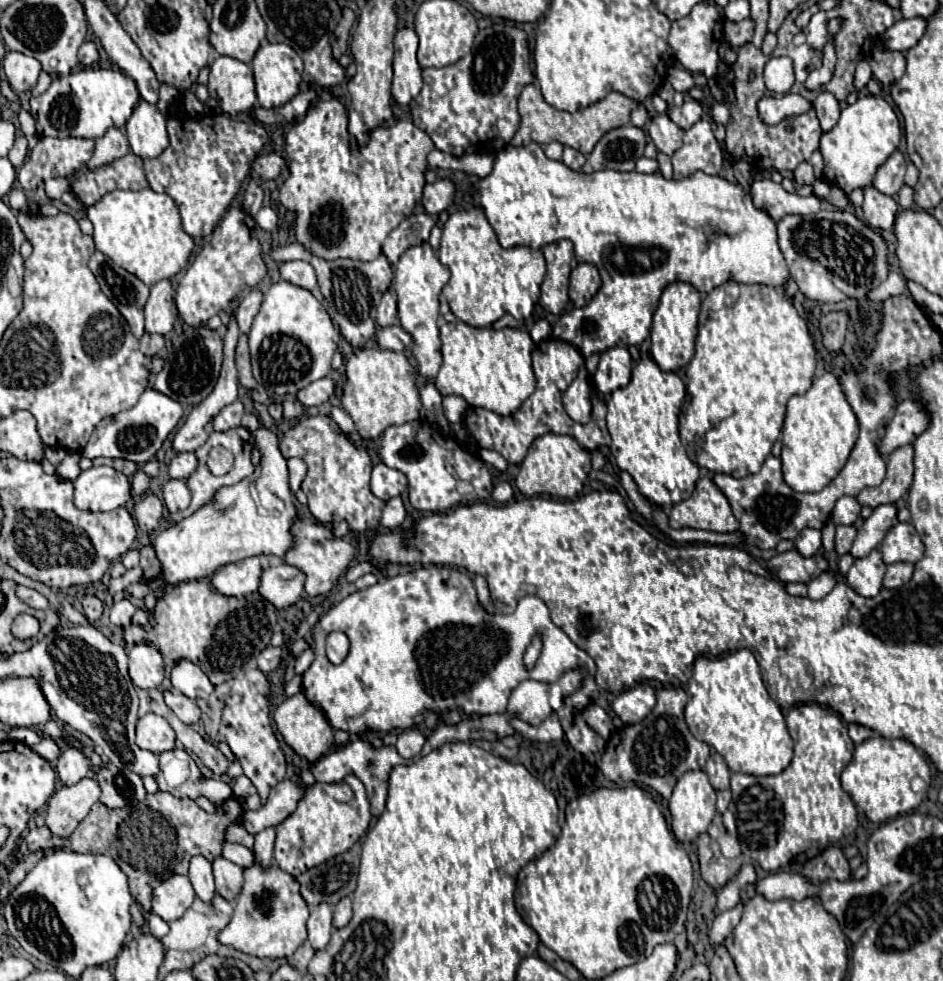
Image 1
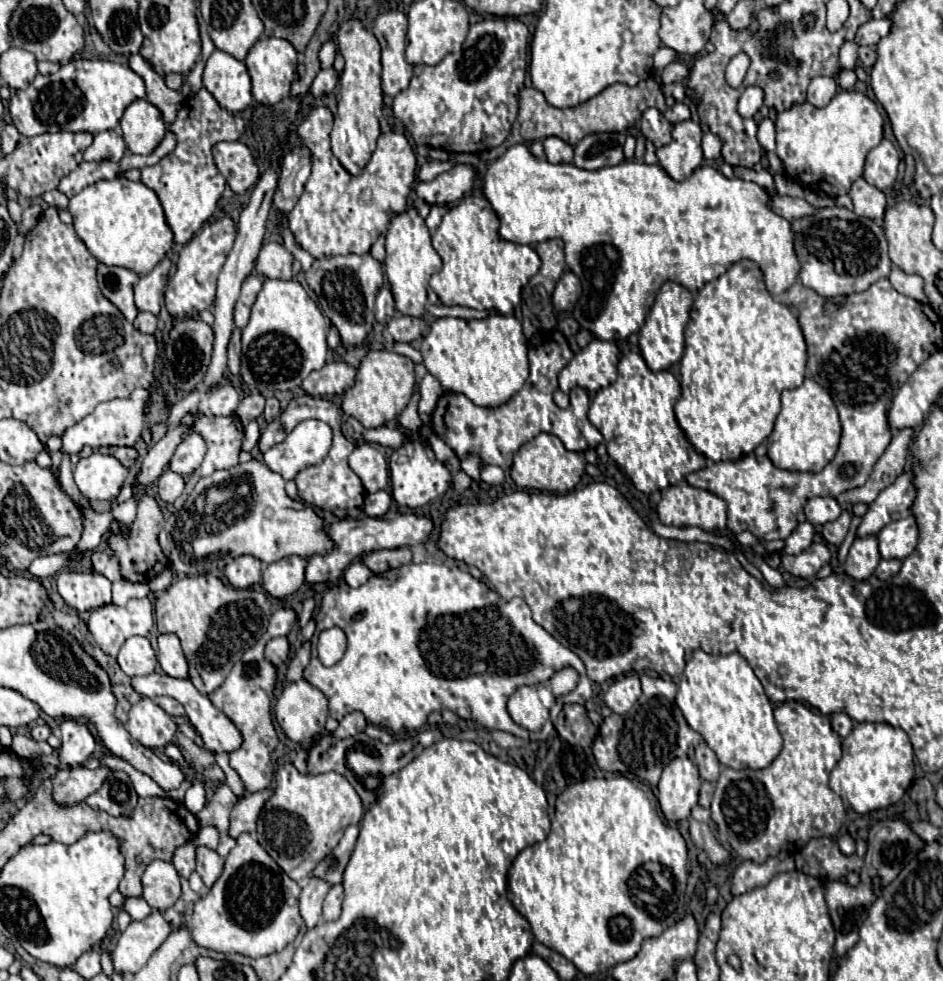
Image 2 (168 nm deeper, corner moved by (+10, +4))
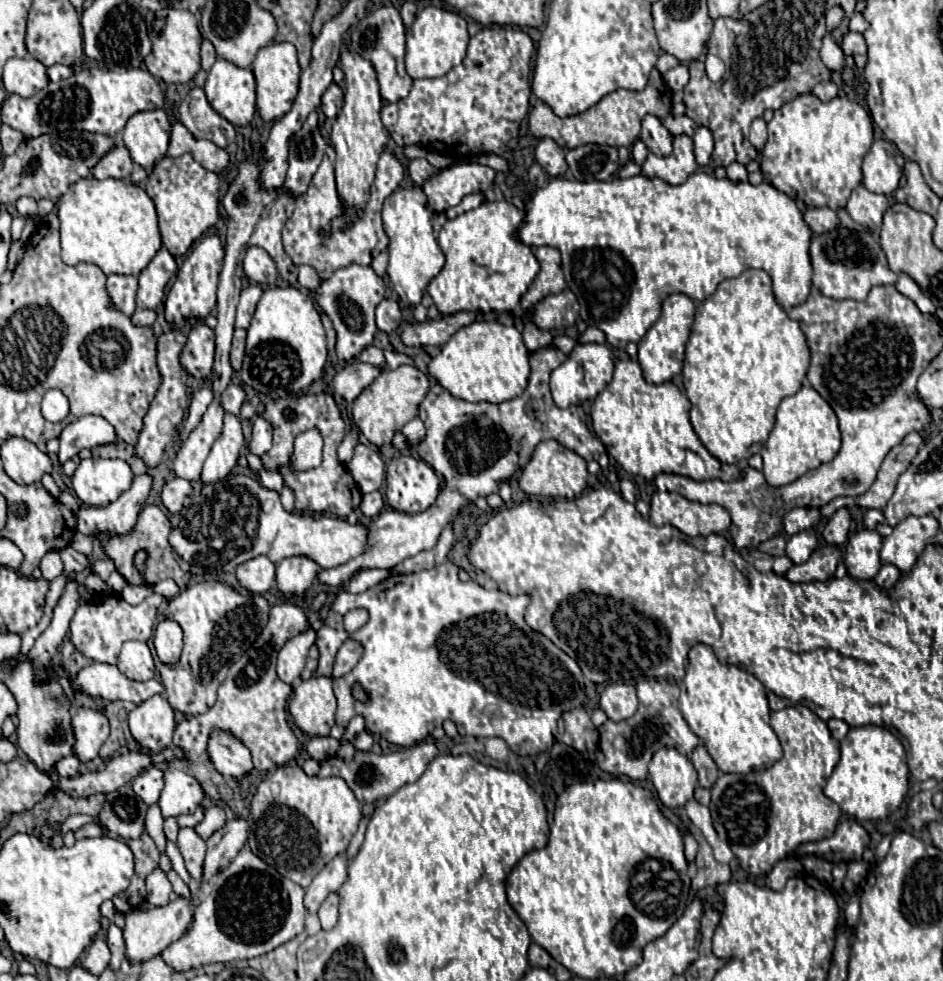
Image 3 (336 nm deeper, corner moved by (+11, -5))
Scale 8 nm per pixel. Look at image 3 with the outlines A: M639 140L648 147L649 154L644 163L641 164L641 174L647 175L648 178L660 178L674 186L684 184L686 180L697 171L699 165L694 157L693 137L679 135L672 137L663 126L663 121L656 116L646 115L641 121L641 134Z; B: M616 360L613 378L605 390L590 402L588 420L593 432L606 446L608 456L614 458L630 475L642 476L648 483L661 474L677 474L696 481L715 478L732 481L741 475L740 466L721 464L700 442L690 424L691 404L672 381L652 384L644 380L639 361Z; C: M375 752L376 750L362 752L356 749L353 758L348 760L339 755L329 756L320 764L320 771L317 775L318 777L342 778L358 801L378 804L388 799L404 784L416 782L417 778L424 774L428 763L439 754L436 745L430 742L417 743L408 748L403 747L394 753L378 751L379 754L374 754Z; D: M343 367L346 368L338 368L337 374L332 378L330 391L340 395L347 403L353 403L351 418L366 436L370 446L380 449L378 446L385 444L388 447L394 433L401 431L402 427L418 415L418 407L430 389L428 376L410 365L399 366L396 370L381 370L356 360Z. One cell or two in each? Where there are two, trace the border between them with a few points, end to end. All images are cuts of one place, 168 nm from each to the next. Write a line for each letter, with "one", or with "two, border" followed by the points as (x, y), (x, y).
A: two, border (674, 138), (672, 151), (667, 155), (649, 153)
B: one
C: one
D: two, border (381, 370), (367, 386), (353, 402)

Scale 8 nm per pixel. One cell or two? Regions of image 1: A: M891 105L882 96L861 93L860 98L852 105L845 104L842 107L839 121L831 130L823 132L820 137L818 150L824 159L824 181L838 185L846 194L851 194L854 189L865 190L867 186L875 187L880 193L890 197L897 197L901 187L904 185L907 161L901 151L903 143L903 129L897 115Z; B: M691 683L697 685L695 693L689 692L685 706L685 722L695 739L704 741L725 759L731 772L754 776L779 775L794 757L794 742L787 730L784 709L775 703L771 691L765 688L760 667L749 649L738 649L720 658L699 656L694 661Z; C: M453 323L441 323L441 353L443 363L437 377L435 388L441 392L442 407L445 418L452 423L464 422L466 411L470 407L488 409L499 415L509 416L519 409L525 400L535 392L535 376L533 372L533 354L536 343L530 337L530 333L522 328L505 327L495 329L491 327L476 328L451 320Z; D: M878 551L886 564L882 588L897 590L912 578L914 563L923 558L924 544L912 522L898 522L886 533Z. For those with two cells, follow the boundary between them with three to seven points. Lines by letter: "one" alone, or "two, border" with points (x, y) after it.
A: two, border (899, 149), (896, 149), (878, 167), (872, 178), (872, 185)
B: one
C: two, border (442, 396), (456, 394), (470, 406)
D: two, border (913, 564), (906, 561), (897, 561), (886, 565)

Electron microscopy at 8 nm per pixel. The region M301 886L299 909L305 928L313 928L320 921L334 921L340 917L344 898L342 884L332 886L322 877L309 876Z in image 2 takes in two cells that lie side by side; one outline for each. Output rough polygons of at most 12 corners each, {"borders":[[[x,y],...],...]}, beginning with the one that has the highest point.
{"borders":[[[309,876],[301,883],[300,915],[305,928],[322,921],[332,885]],[[344,887],[329,888],[322,906],[322,921],[342,913]]]}

